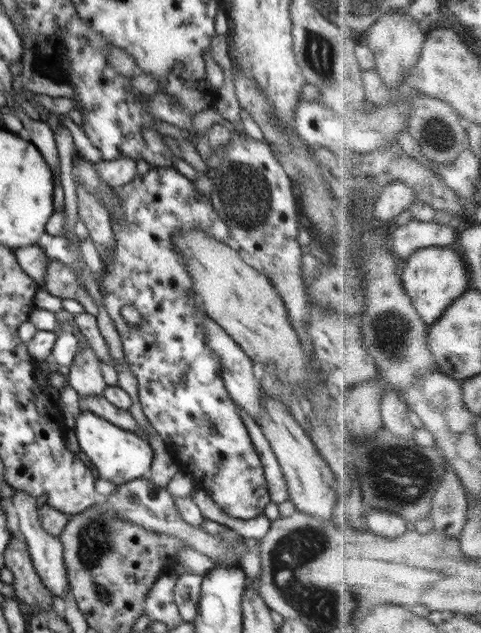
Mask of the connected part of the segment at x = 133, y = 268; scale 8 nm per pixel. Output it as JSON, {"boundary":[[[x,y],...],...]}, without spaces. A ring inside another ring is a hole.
{"boundary":[[[152,167],[147,173],[143,175],[136,175],[130,183],[116,187],[115,190],[121,197],[121,207],[119,207],[119,209],[115,209],[113,213],[110,213],[111,223],[115,233],[116,248],[114,248],[114,252],[112,252],[112,257],[108,257],[106,258],[106,262],[102,262],[104,275],[100,281],[95,279],[95,282],[97,283],[100,289],[100,294],[102,295],[103,307],[110,315],[110,318],[114,321],[114,326],[121,335],[124,357],[126,357],[126,361],[128,362],[128,365],[130,365],[130,369],[138,381],[138,395],[142,411],[149,419],[154,429],[156,429],[159,433],[160,437],[162,437],[163,442],[165,444],[168,443],[168,445],[172,447],[172,451],[176,453],[177,462],[184,463],[183,465],[185,466],[185,471],[187,473],[191,473],[189,475],[194,477],[198,484],[202,485],[202,489],[210,497],[212,497],[214,503],[216,503],[216,505],[220,507],[224,513],[238,519],[254,519],[254,517],[258,517],[258,515],[263,515],[266,506],[271,502],[263,465],[260,461],[259,455],[256,453],[245,423],[242,419],[240,419],[239,413],[236,409],[236,404],[232,401],[232,398],[229,396],[223,385],[222,377],[220,376],[219,357],[215,354],[215,351],[212,351],[212,349],[208,347],[203,332],[204,319],[206,319],[208,315],[206,315],[205,312],[202,312],[203,303],[198,297],[198,294],[194,292],[194,286],[192,286],[192,280],[190,280],[190,272],[188,272],[188,266],[184,264],[184,258],[182,258],[182,256],[176,252],[176,248],[174,248],[173,235],[180,230],[202,228],[208,235],[214,236],[218,239],[220,243],[226,243],[228,247],[236,248],[238,255],[240,255],[250,266],[258,267],[258,265],[256,265],[258,260],[254,260],[252,256],[248,256],[248,254],[244,252],[244,249],[238,248],[238,245],[236,245],[233,239],[231,239],[226,222],[216,213],[216,210],[211,204],[209,198],[196,191],[193,182],[186,178],[186,176],[179,173],[176,167]],[[124,305],[134,305],[134,307],[136,307],[136,310],[140,313],[140,316],[142,316],[142,323],[140,323],[140,325],[130,326],[121,318],[121,307],[124,307]]]}

